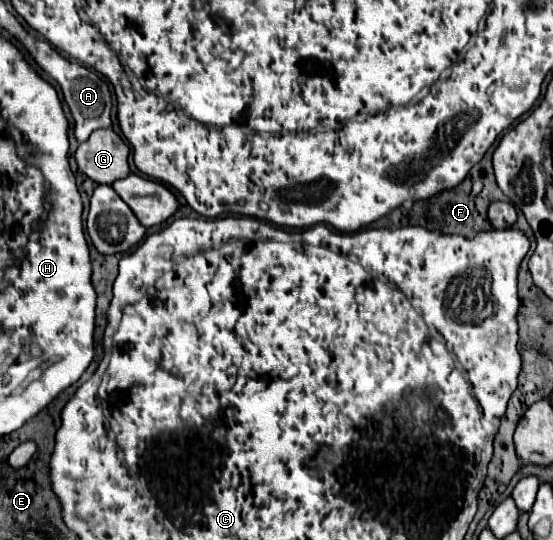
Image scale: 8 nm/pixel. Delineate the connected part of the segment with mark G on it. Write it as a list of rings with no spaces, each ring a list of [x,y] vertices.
[[[97,129],[93,135],[79,143],[75,161],[79,171],[99,185],[111,185],[129,175],[129,147],[113,129]]]

